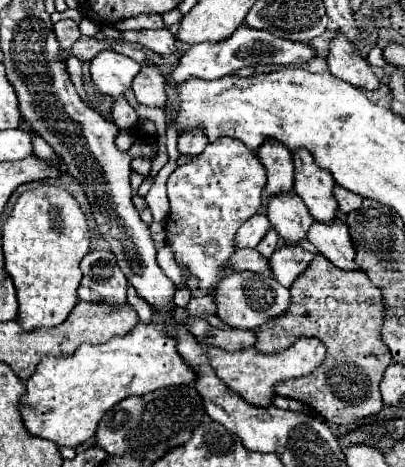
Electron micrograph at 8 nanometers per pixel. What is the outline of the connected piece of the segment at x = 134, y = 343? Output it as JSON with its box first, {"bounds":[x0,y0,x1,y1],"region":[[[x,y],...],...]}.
{"bounds":[21,323,195,447],"region":[[[137,323],[137,327],[125,337],[113,337],[101,345],[81,345],[73,357],[45,357],[37,365],[35,373],[27,381],[27,393],[21,397],[21,419],[29,435],[43,437],[55,445],[77,447],[93,437],[97,423],[105,411],[109,411],[117,401],[131,395],[145,395],[161,387],[189,385],[195,381],[193,369],[183,363],[177,353],[177,341],[165,335],[161,323]]]}

